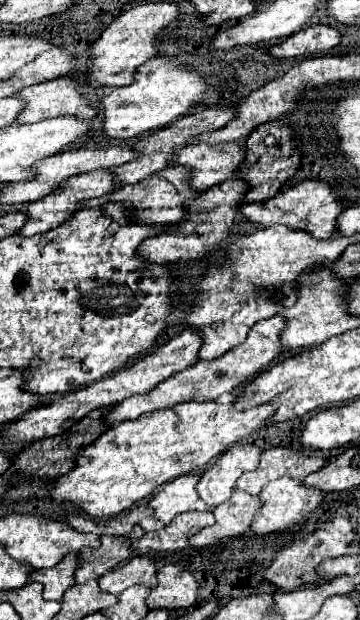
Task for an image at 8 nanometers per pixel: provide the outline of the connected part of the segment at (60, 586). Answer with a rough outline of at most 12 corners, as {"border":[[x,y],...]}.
{"border":[[79,553],[29,575],[41,583],[45,601],[61,601],[75,585]]}

